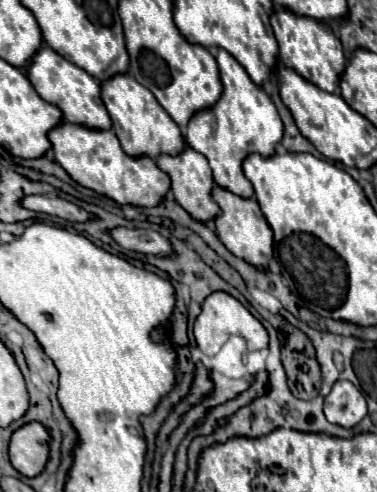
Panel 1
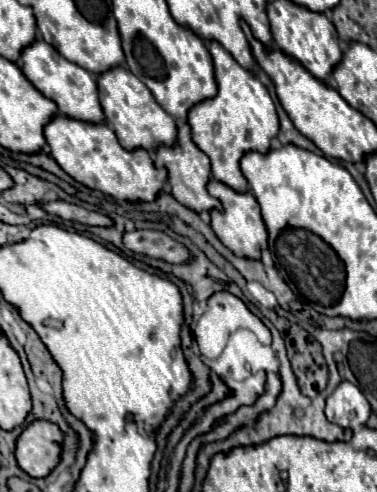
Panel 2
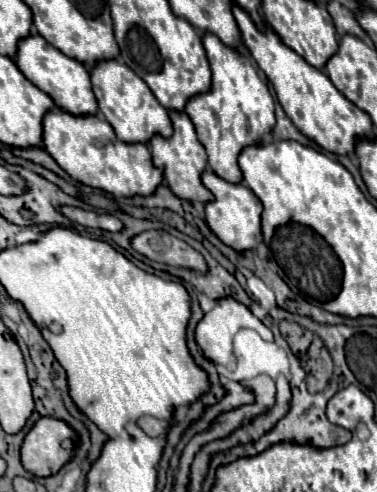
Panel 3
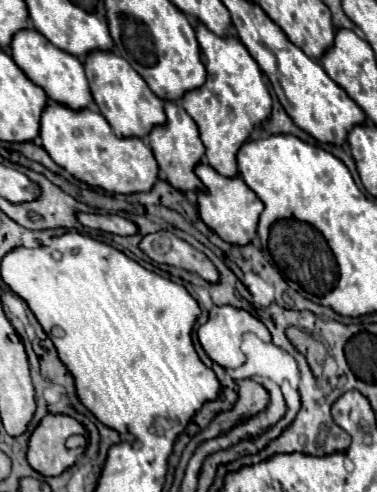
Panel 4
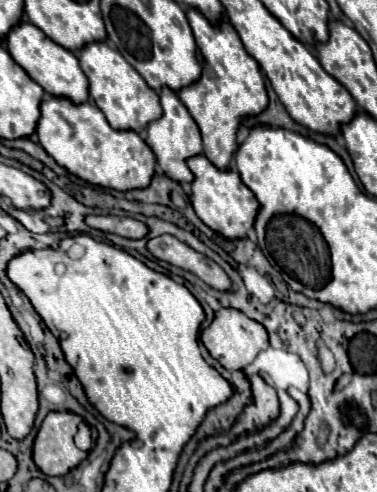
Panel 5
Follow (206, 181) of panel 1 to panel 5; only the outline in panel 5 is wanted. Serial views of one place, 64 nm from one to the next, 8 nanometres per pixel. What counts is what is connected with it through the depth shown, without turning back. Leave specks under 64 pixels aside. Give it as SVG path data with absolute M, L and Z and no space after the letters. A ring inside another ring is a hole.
M162 88L162 92L160 92L160 104L162 104L164 114L162 114L160 120L154 120L154 122L148 124L148 128L146 128L146 144L156 154L158 166L160 166L160 170L168 178L172 178L176 182L188 182L190 184L194 180L194 176L188 170L186 158L196 156L196 154L202 154L200 130L198 130L194 118L188 114L186 106L178 100L178 96L170 88Z

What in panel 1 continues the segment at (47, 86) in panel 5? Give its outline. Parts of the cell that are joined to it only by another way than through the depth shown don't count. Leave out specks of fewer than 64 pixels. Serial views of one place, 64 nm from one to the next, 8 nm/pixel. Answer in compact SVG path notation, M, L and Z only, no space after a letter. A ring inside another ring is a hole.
M44 46L36 52L28 66L28 78L40 98L46 102L58 106L64 114L66 122L72 124L84 124L84 128L112 128L112 120L108 116L108 110L104 108L102 96L100 96L100 84L96 78L92 78L86 70L74 66L60 54L56 54L52 48Z

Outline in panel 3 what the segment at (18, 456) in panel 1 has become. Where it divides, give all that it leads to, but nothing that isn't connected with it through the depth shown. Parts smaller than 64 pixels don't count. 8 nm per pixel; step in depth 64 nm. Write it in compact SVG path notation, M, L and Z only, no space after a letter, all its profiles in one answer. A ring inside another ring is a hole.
M40 418L24 436L20 448L22 466L34 476L54 476L72 456L72 450L62 446L68 432L76 436L66 422L56 418Z

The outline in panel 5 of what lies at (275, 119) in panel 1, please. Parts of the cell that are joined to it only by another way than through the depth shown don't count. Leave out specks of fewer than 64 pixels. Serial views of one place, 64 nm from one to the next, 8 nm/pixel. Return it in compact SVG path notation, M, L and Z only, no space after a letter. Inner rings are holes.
M190 8L188 20L196 38L196 44L202 52L202 78L178 92L180 102L188 108L190 116L196 120L200 132L202 132L202 144L204 144L204 156L218 168L228 170L234 150L238 148L236 136L242 124L244 116L256 116L266 110L268 106L268 94L264 86L264 78L260 72L258 62L246 52L240 36L232 28L230 22L222 22L218 26L212 26L198 10Z

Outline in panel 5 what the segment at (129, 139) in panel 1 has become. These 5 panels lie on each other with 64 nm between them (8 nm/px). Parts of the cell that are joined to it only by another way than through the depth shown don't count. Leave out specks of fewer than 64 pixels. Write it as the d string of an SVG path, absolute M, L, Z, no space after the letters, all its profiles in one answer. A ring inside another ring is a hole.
M94 42L78 52L78 60L90 82L90 96L112 128L132 128L132 132L142 132L152 120L156 120L156 116L160 116L160 96L122 58L120 52L104 42Z

